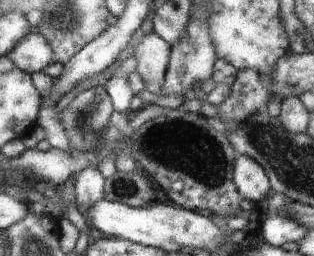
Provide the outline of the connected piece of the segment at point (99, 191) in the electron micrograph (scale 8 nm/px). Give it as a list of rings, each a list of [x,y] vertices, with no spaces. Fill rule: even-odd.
[[[96,168],[79,171],[75,182],[75,205],[86,211],[105,199],[105,178]]]

